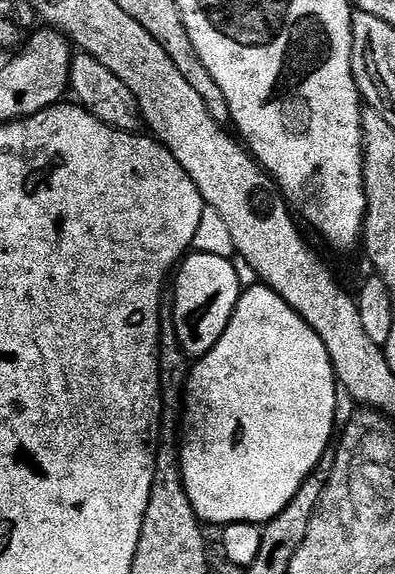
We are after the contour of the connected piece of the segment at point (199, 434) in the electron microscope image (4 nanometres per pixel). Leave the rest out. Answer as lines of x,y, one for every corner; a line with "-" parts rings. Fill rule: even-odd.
254,283
251,289
250,286
243,288
242,297
236,303
236,311
232,315
224,335
220,335
216,347
212,347
212,351
208,351
208,355
197,358
193,362
190,377
186,381
184,408
180,413
178,462
182,468
184,491
188,491
188,499
192,503
199,522
205,523
207,526
209,526
208,524
218,525
217,527
225,527
232,523
249,523
249,525
262,527
273,517
280,515
280,511
284,511
284,507
288,507
288,503
294,498
296,491
300,491
306,476
316,468
324,451
331,448
332,438
335,436
334,416
338,413
338,393
340,397
340,386
334,376
330,356
320,335
316,335
316,331
312,331
312,327
308,327
308,323
303,317
296,311
292,311
292,307
288,307
288,303
284,303
284,299
280,299
280,295
276,295
276,291
272,291
261,283

